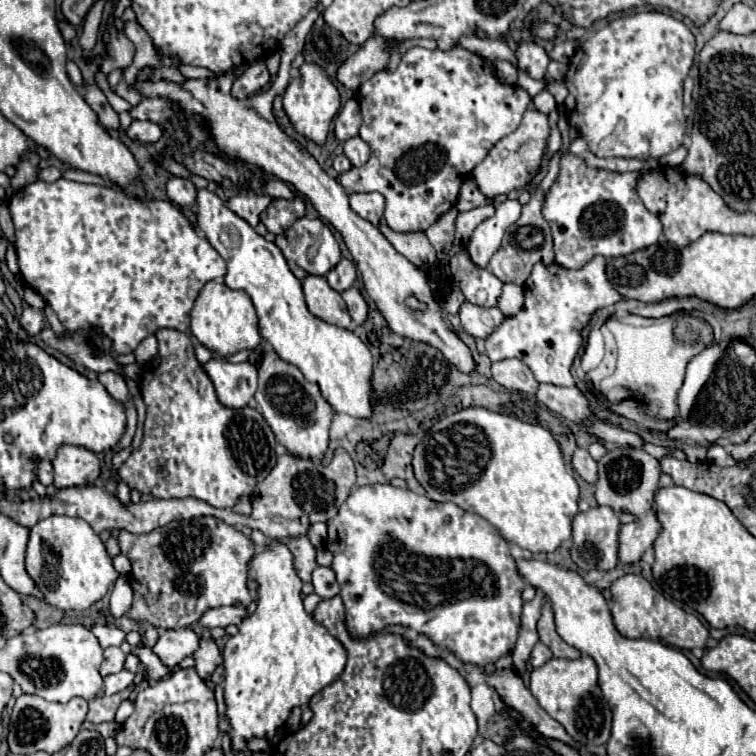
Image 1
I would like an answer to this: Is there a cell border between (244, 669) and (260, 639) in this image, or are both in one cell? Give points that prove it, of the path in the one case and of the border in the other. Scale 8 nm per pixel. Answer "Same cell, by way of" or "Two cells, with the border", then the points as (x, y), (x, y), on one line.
Same cell, by way of (250, 654)

